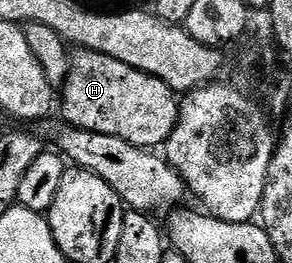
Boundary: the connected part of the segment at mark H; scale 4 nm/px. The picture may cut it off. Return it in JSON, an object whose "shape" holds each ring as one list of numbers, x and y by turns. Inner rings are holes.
{"shape":[[75,50,70,56,70,72,66,78,66,83,60,89,60,111,64,114,65,122,71,123,74,127,80,129,88,129,92,133,108,133,108,137,124,137,124,141,128,141,132,145,143,149,158,149,165,144,166,139,172,133,172,129,176,129,178,124,178,105,179,96,168,85,164,85,164,81,160,81,160,77,152,77,148,73,144,73,140,69,132,69,132,65,124,65,124,61,116,61,116,57,108,57,104,53,96,53,95,51]]}

